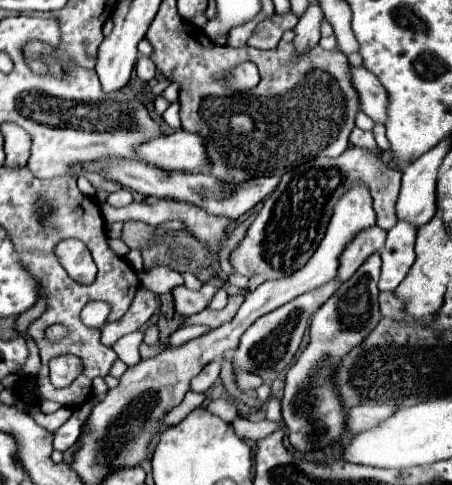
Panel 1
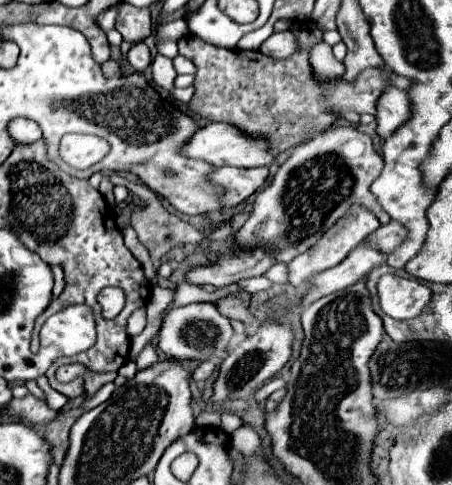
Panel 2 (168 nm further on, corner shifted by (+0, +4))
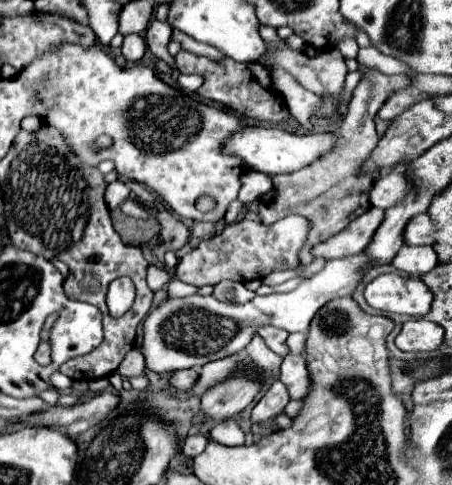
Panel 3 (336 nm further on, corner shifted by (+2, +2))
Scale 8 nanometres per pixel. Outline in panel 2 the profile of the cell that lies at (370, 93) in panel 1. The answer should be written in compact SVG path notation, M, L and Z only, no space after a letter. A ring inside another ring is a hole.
M389 87L377 103L377 133L379 137L391 137L411 117L409 95L397 87Z

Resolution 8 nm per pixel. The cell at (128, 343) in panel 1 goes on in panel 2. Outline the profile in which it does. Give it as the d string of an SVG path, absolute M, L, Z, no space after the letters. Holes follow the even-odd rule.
M181 283L181 285L177 285L175 301L173 301L173 305L171 305L171 307L175 307L175 305L187 305L187 303L197 303L197 301L216 301L223 295L241 291L242 287L240 287L237 283L218 289L213 293L207 293L207 291L205 291L203 287L199 287L199 285Z

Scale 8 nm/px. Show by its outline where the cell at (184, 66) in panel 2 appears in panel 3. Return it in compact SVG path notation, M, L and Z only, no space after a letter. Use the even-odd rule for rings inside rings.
M153 19L147 27L145 42L155 57L163 59L172 69L177 69L175 58L167 49L171 34L172 28L169 23L161 23L161 21Z

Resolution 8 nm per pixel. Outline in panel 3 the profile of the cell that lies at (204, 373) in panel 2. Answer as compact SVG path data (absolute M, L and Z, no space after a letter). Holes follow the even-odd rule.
M181 369L181 371L175 371L173 377L171 377L171 385L181 389L181 391L189 391L199 379L199 371L197 369Z

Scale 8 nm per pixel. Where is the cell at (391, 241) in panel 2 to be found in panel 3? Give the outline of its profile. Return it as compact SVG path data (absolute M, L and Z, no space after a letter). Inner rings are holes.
M419 213L409 219L403 231L405 245L433 245L433 223L427 213Z

